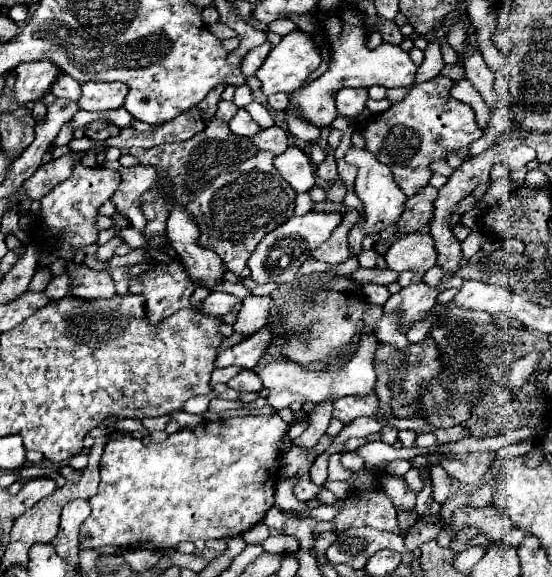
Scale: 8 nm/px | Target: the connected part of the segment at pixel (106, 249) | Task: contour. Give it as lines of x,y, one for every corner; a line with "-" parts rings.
114,236
108,244
104,244
104,246
100,246
98,248
98,252
96,252
96,258
100,260
100,262
108,262
112,256
114,256
114,248
118,246
118,244
122,244
124,240
122,238
118,238
118,236

